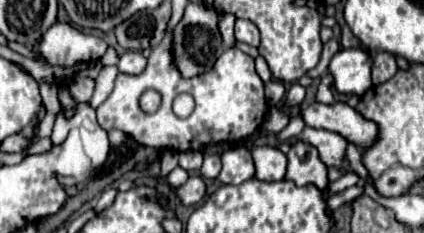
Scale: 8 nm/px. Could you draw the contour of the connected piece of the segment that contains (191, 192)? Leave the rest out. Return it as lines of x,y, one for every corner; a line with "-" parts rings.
194,175
190,177
178,191
178,197
184,205
194,205
194,203
200,203
206,195
206,183
200,175

